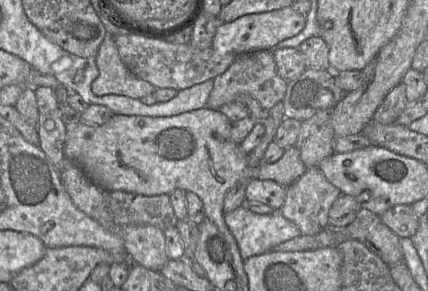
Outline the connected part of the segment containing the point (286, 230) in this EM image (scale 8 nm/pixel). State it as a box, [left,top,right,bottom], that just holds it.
[225,205,301,260]

